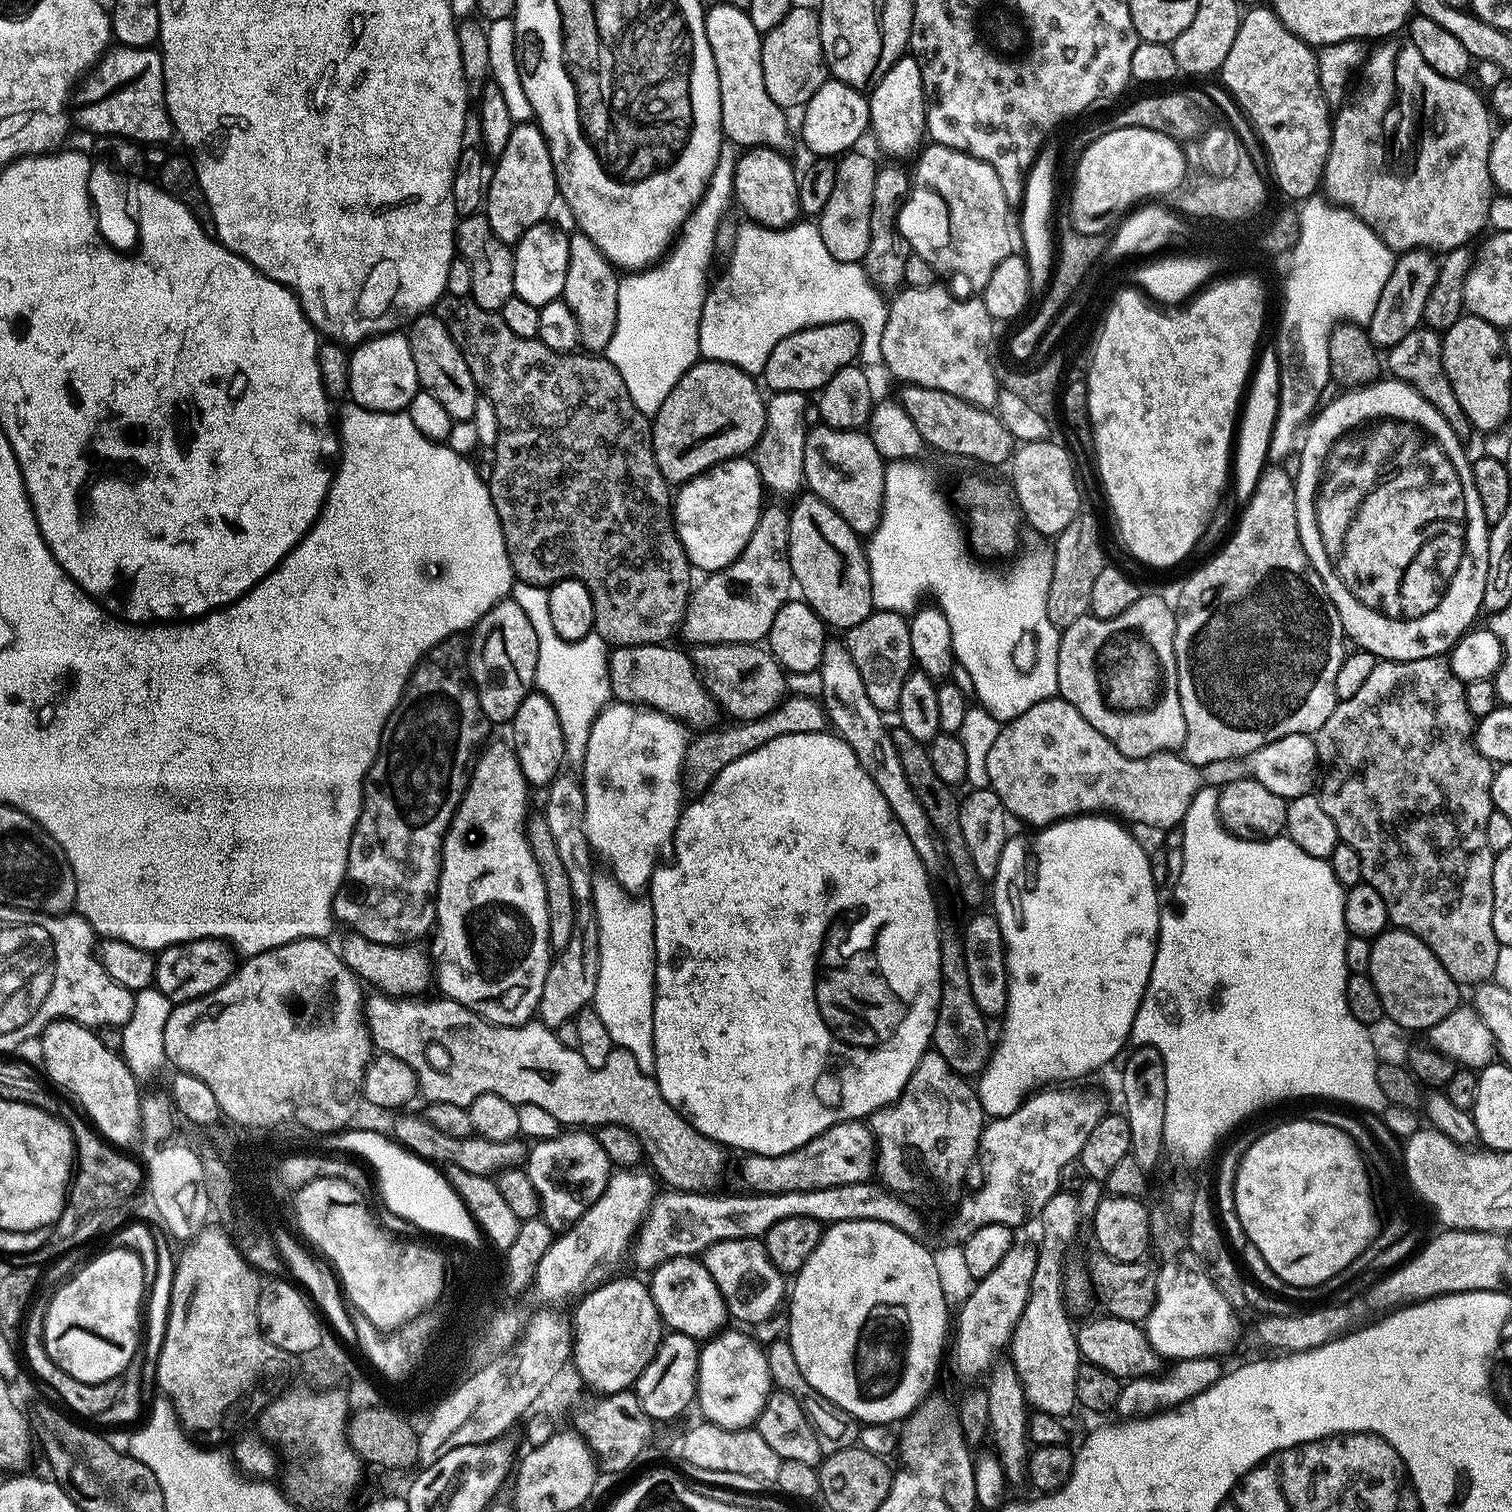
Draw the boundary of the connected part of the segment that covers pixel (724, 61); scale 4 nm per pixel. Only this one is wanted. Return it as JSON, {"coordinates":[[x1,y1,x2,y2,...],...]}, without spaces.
{"coordinates":[[716,4,704,14,706,42,710,42,710,54,714,54,714,66,718,70,718,94,720,95,720,129,724,131,725,141,747,150,765,146,777,150,787,149,788,120,785,109,780,108,766,94,766,82,762,82,762,34,750,22,747,11,736,4]]}

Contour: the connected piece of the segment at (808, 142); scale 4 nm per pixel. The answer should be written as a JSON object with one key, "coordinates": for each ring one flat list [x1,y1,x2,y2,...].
{"coordinates":[[835,78,825,79,822,86,802,109,804,117,800,120,800,136,804,144,816,158,836,158,855,149,856,144,869,131,868,96,859,88,851,88]]}

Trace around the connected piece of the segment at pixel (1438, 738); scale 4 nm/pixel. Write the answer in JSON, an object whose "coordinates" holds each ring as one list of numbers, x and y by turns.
{"coordinates":[[1433,658,1431,660,1380,660,1374,666,1374,670,1370,670,1370,678,1366,678,1366,682,1358,689,1358,694,1354,694,1354,698,1339,701,1334,710,1334,714,1330,714,1330,718,1326,718,1324,725,1314,733,1316,744,1316,758,1319,767,1322,769,1322,779,1318,784,1318,795,1322,802,1322,810,1326,810,1326,815,1334,821,1334,826,1338,830,1341,841,1343,843,1354,846,1354,850,1358,850,1358,858,1361,860,1361,874,1363,883,1374,886,1374,890,1378,890,1378,894,1382,894,1382,902,1386,902,1386,914,1391,927,1401,928,1410,934,1414,934,1418,938,1422,938,1422,942,1426,942,1426,946,1430,946,1430,950,1434,954,1434,958,1438,958,1438,962,1442,962,1442,966,1446,966,1446,974,1450,974,1450,978,1454,978,1457,984,1461,986,1475,986,1493,979,1495,974,1495,966,1497,965,1498,952,1501,944,1494,934,1494,882,1492,875,1494,874,1494,854,1490,850,1490,846,1486,842,1486,821,1490,818,1490,814,1494,811,1492,807,1492,773,1494,765,1492,761,1476,749,1474,736,1474,718,1470,714,1470,710,1466,710,1466,694,1464,693,1465,681,1459,680,1452,672,1451,667,1447,663,1443,664,1443,659]]}

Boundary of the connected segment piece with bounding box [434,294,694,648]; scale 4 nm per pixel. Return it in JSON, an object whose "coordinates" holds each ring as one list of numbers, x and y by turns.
{"coordinates":[[443,295,440,297,440,301,434,306,435,311,438,313,441,320,448,322,451,321,452,311,457,308,458,311,464,312,464,328,469,332,468,344,464,348,464,357,466,358,466,366,470,366,470,374,476,379,476,386,479,395,485,400,489,400,494,406,494,414,498,414,498,438,496,439,496,446,494,449,494,455,496,457,492,460,492,473,487,473,486,483,490,490,490,498,494,502,494,510,498,514,500,519,500,525,502,526,502,534,504,535,504,541,506,542,506,554,510,558,510,566,512,567,513,577,517,581,525,584,538,584,541,586,551,586,557,584,560,580,577,580,582,582,586,586,586,590,590,590,590,598,592,599,592,605,594,606,594,618,596,619,594,630,598,635,604,639,605,644,609,646,615,646,617,648,633,648,634,646,642,646,643,644,662,644,671,641,671,636,677,635,678,629,684,623,684,613,688,611,688,601,694,591,694,569,692,563,688,560,686,550,682,546,680,536,676,532,676,525,674,523,674,496,670,491,670,485,667,480,664,479,663,474,658,470,658,462,654,458,654,450,652,449,652,426,649,417,642,414,642,410,638,410,638,406,634,406,634,398,630,398,630,390,626,390,626,382,622,382,622,374,618,374,616,367,609,362,607,358,600,354,583,354,584,356,576,356,577,354,565,354,562,352,555,352,550,350,550,346,546,346,541,340,530,338,518,338,518,334,514,334,510,331,510,326,506,326,506,322,502,322,502,318,497,312,486,312,481,308,478,308,471,298,460,298]]}

